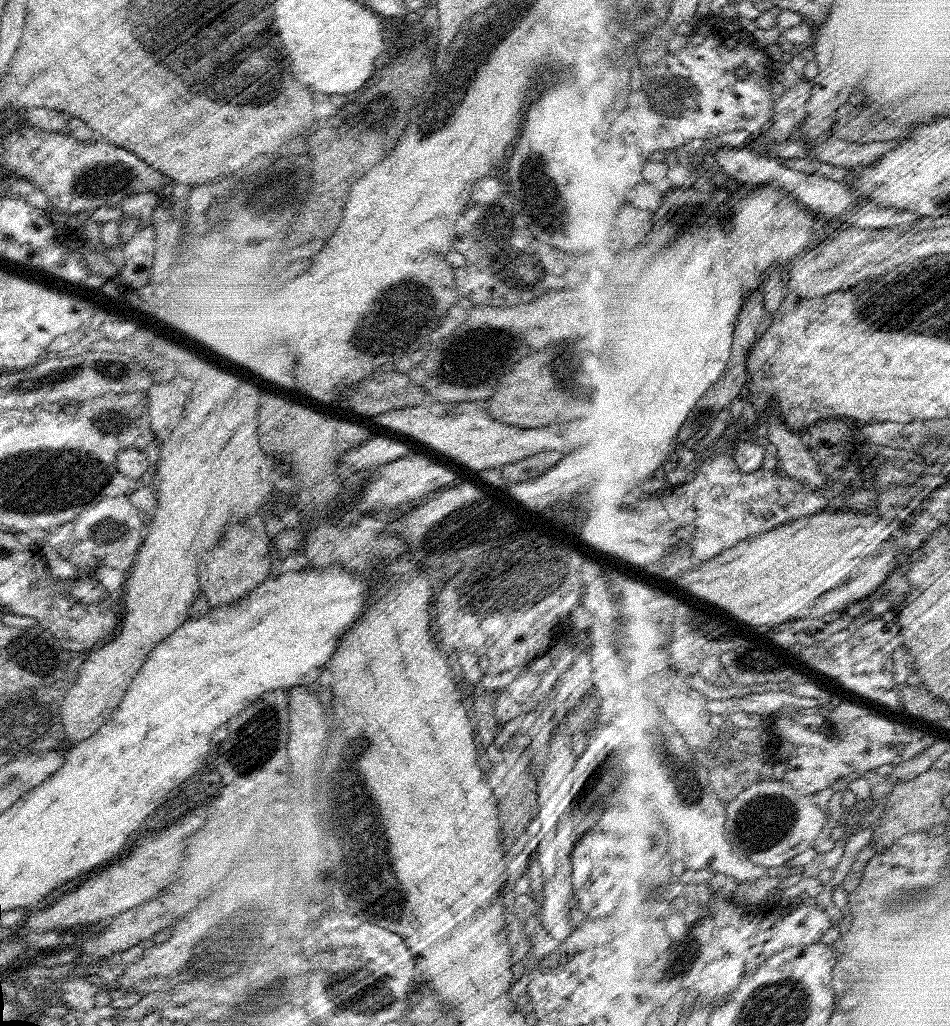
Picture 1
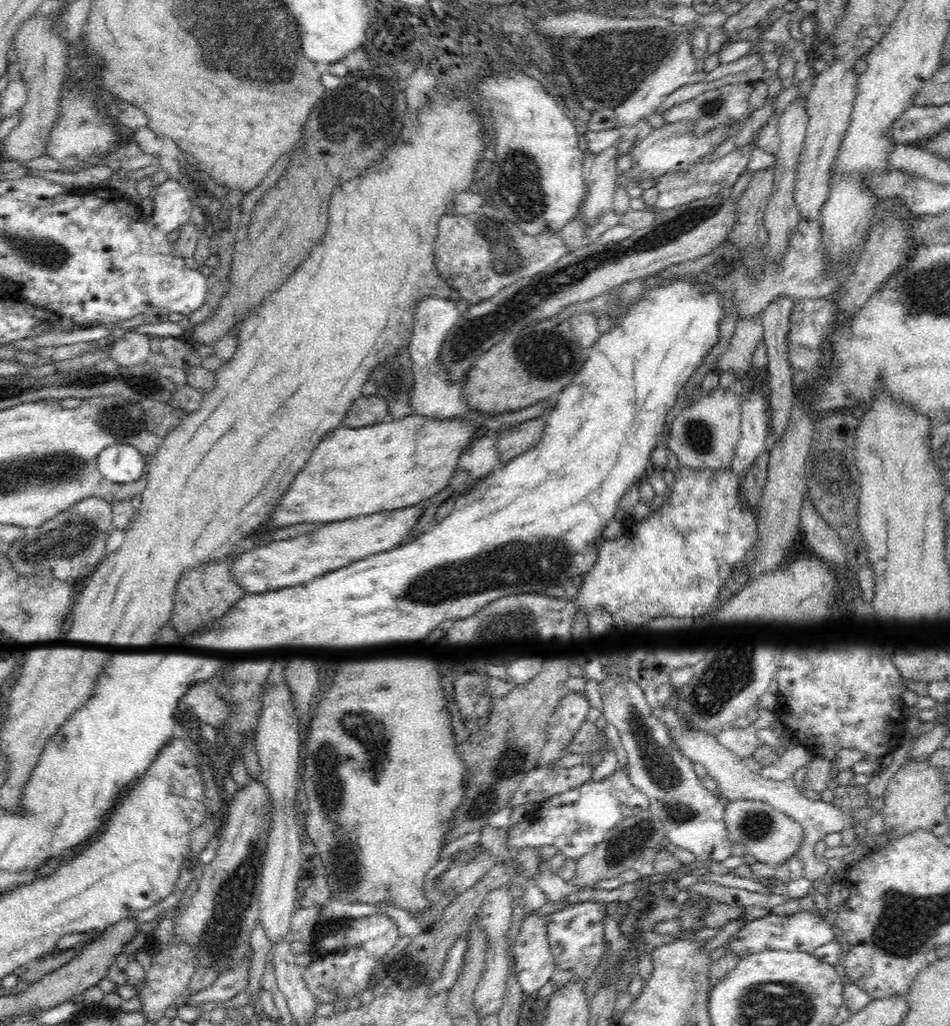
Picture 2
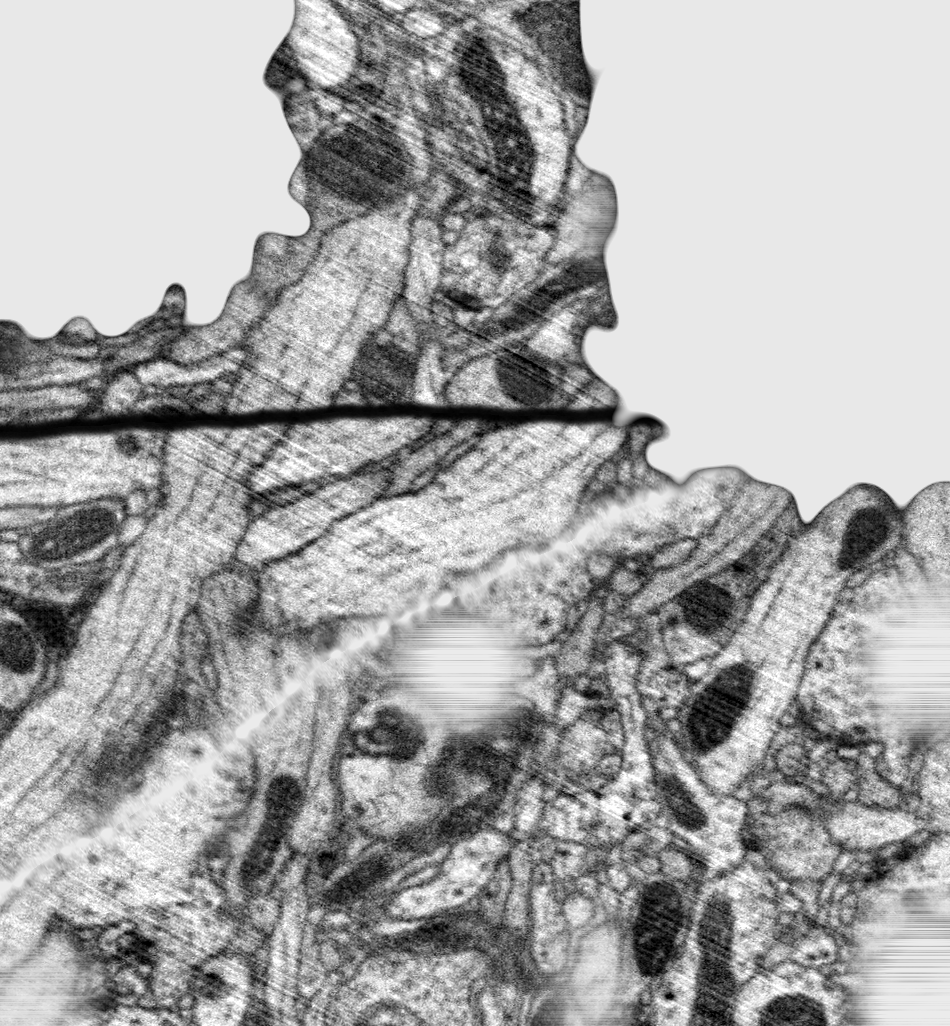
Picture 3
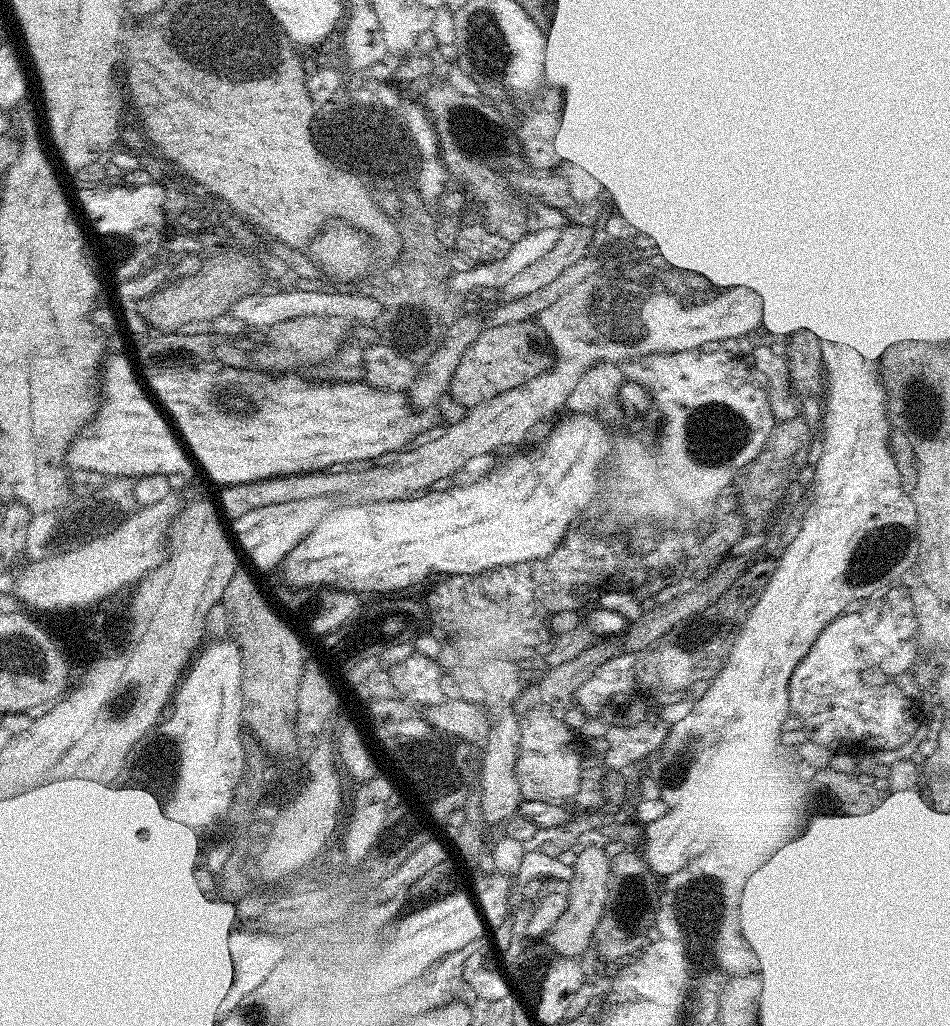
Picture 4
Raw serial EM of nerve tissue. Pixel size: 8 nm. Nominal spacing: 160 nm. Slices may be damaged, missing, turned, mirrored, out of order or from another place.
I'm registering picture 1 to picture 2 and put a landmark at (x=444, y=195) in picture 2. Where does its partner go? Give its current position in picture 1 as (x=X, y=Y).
(x=461, y=190)

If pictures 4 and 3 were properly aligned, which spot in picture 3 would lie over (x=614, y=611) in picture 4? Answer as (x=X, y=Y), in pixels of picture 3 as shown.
(x=634, y=556)

